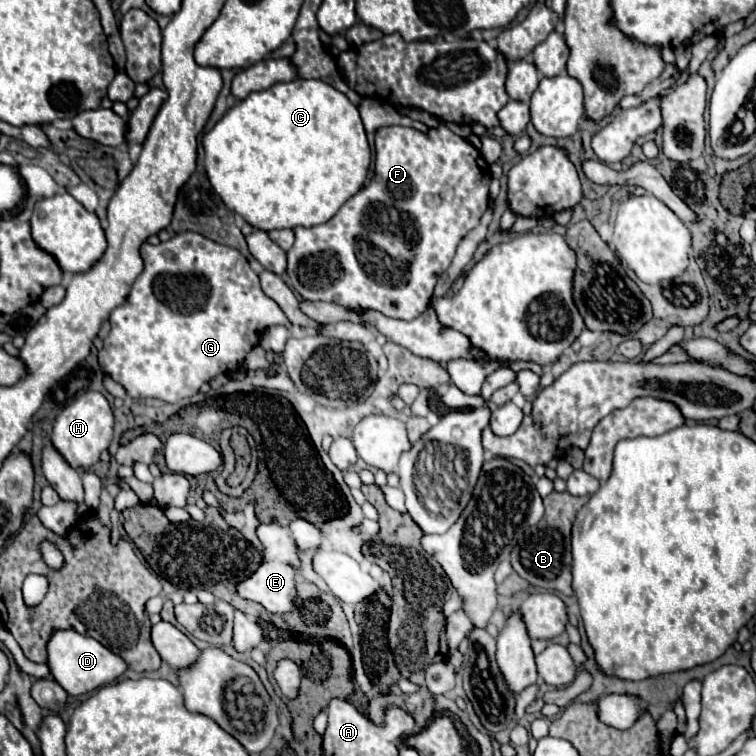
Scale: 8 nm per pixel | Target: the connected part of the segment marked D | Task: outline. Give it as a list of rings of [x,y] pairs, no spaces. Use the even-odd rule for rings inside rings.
[[[60,628],[54,630],[50,634],[46,650],[48,650],[48,662],[46,664],[50,668],[52,678],[70,696],[82,696],[82,694],[88,694],[88,692],[100,688],[100,686],[106,686],[128,670],[128,666],[122,658],[112,654],[108,648],[104,648],[92,636],[84,636],[76,630],[60,630]]]

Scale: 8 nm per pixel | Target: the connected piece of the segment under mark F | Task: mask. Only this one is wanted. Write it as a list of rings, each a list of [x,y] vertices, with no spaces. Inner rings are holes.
[[[386,126],[376,132],[374,178],[358,190],[326,224],[294,228],[296,242],[288,250],[290,288],[308,302],[336,302],[340,306],[368,306],[390,318],[412,320],[430,302],[442,272],[448,270],[460,240],[478,226],[488,208],[490,168],[482,154],[446,126],[422,134],[408,126]]]

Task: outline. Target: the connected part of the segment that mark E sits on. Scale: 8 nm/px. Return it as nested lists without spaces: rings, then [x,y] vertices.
[[[272,520],[270,524],[260,524],[256,528],[256,536],[262,546],[262,564],[252,576],[236,582],[236,592],[246,600],[262,604],[272,614],[288,614],[296,610],[296,598],[300,598],[296,590],[296,582],[300,574],[300,558],[294,538],[276,520]]]

